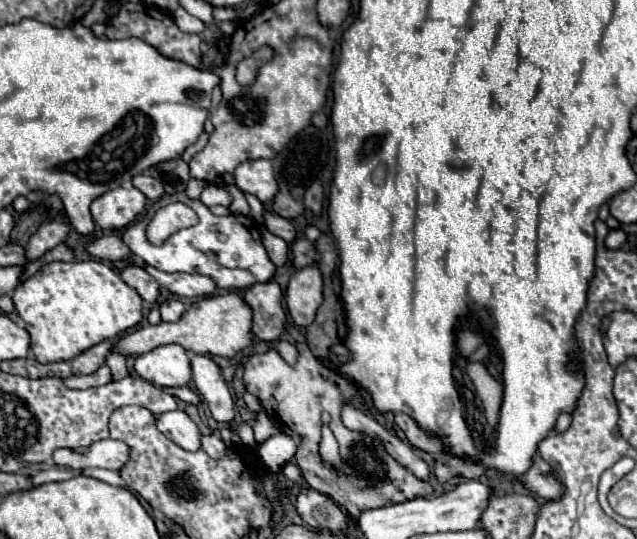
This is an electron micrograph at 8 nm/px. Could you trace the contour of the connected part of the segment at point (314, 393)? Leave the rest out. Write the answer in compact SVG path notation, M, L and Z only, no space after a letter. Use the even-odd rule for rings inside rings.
M296 344L300 356L294 366L288 366L276 350L268 350L264 354L252 354L248 362L244 364L244 384L250 394L260 398L268 418L298 446L296 452L296 464L302 472L302 478L308 482L310 488L314 488L320 494L330 496L342 510L348 512L352 520L358 520L358 516L364 510L370 508L382 508L388 504L398 504L404 500L412 500L416 496L430 498L434 494L432 486L428 482L416 480L412 472L402 468L394 458L390 458L382 446L382 442L370 438L364 434L364 438L358 432L348 430L340 420L340 410L344 404L350 404L354 394L360 390L352 380L342 378L340 372L324 366L306 344ZM322 414L330 414L330 428L336 434L336 440L340 440L340 452L344 452L344 458L350 456L350 446L354 442L364 442L364 470L358 472L354 468L334 468L326 464L320 458L318 444L320 444L320 426L322 426Z

